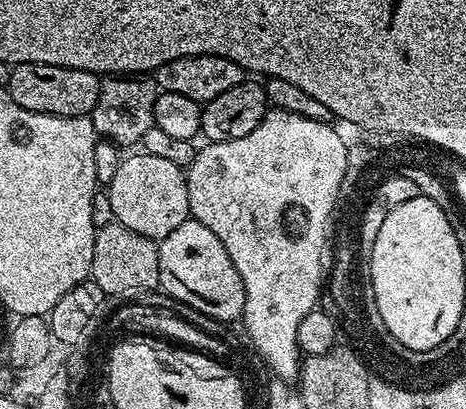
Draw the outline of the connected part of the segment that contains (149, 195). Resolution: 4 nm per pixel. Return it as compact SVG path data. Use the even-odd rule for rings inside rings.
M126 154L115 171L115 177L111 178L107 186L109 207L116 222L144 237L159 241L190 218L185 171L171 165L171 161L163 161L163 157L136 154Z

